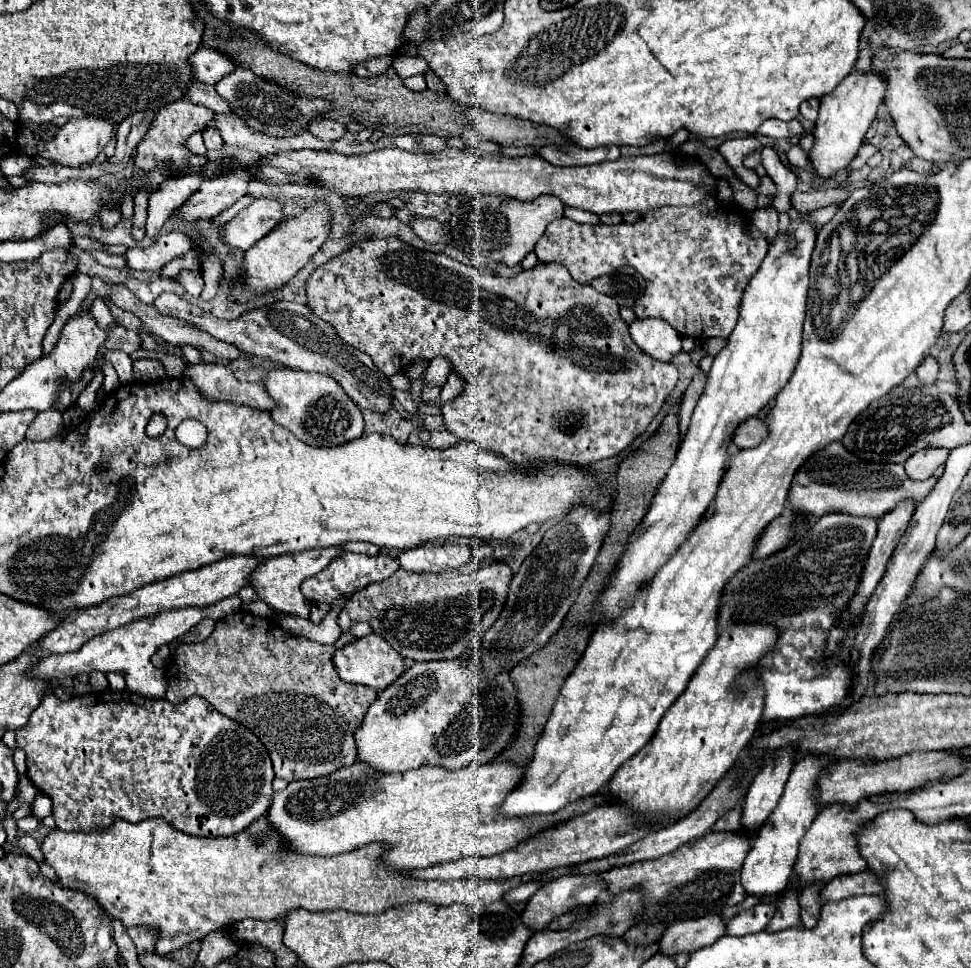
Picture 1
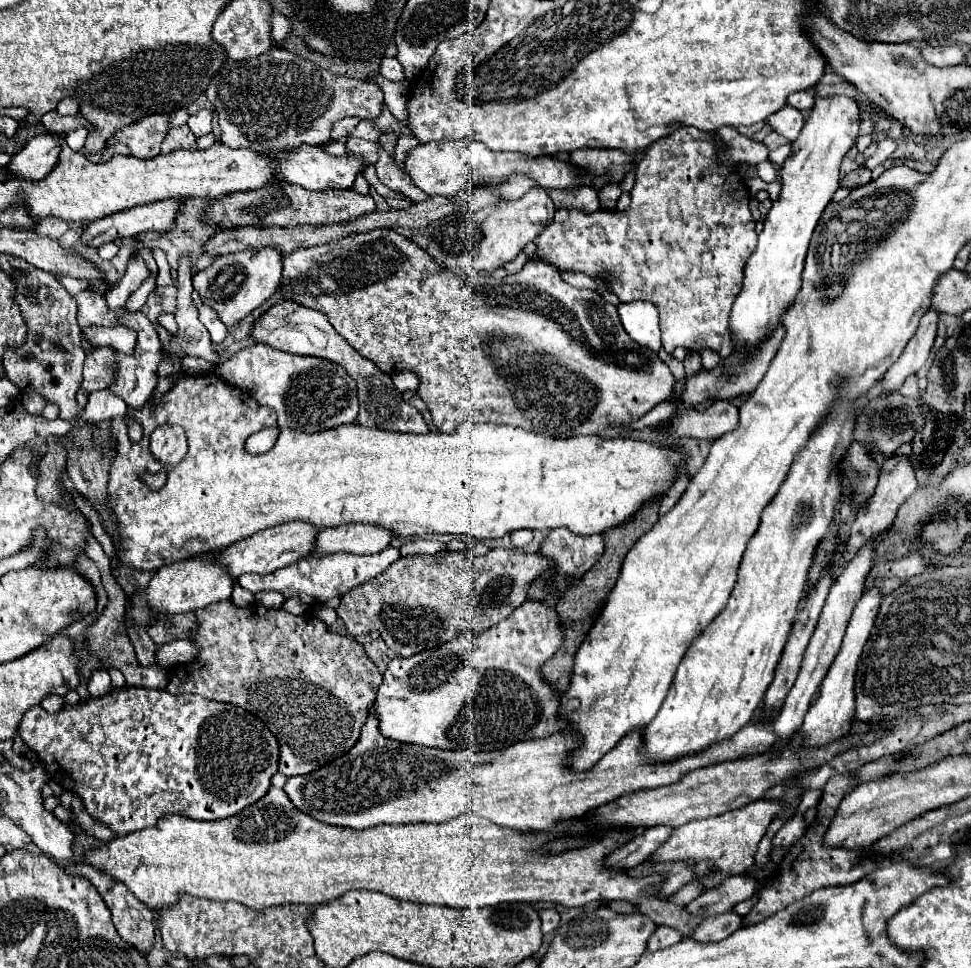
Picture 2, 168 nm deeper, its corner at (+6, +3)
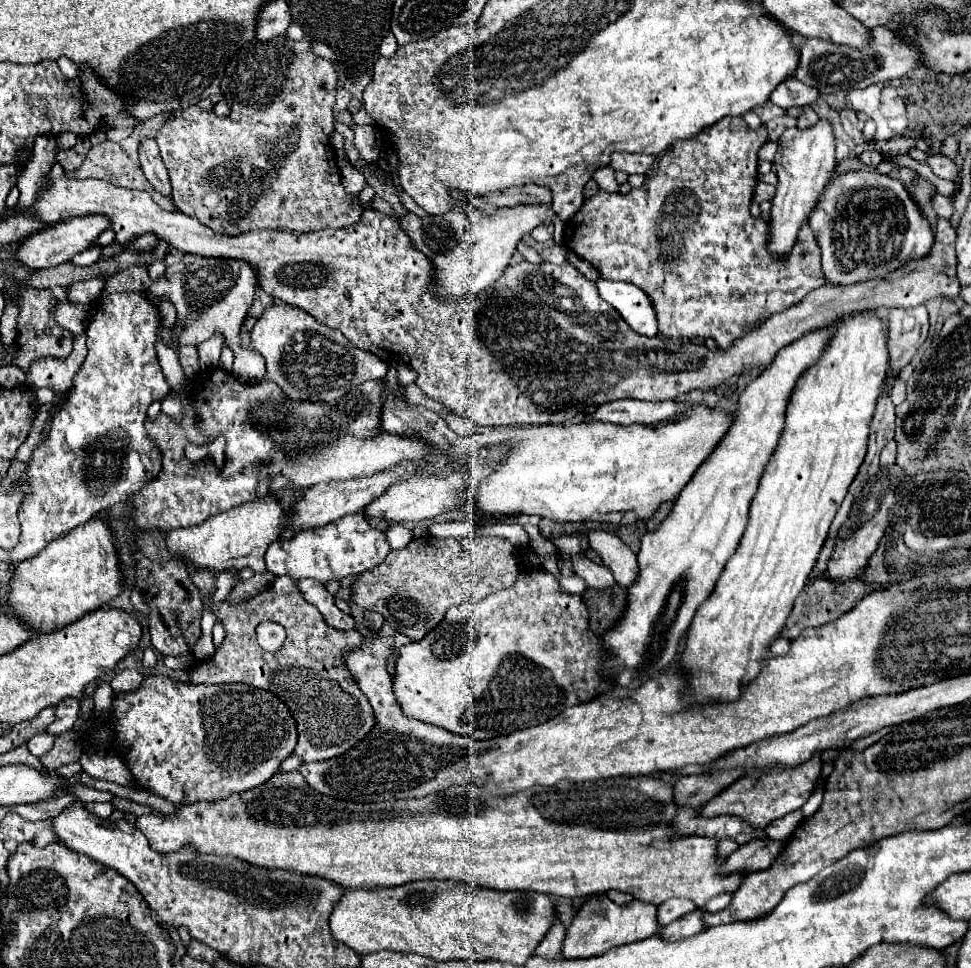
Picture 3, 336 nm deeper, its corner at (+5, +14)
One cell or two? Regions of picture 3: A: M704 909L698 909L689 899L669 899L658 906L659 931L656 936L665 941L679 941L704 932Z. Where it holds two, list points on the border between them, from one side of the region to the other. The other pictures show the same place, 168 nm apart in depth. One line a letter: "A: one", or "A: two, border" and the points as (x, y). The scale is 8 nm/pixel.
A: two, border (697, 909), (678, 917), (660, 927)

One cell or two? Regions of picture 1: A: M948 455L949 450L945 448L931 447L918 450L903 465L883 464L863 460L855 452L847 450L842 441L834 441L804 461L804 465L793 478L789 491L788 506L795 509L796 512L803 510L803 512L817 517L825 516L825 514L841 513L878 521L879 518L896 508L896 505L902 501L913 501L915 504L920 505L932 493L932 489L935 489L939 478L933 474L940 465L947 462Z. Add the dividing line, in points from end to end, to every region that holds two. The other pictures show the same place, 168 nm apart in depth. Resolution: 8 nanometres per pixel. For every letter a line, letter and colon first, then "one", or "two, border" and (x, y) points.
A: two, border (903, 464), (904, 472), (913, 480), (922, 480), (932, 475)

